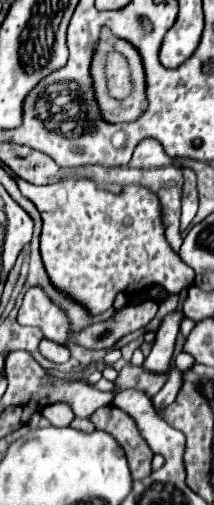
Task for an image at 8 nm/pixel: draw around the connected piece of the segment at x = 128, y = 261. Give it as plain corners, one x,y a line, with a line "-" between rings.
87,178
66,179
51,186
31,186
27,182
19,182
17,186
21,194
29,198
41,214
43,228
41,228
39,252
49,282
57,290
63,290
67,296
71,296
75,302
79,292
79,304
85,306
91,316
109,310
119,292
133,294
147,290
149,286
163,286
169,294
179,294
183,288
193,284
195,280
193,268
189,268
165,240
161,204
159,198
149,188
129,184
123,186
119,194
111,194
99,190
96,183

